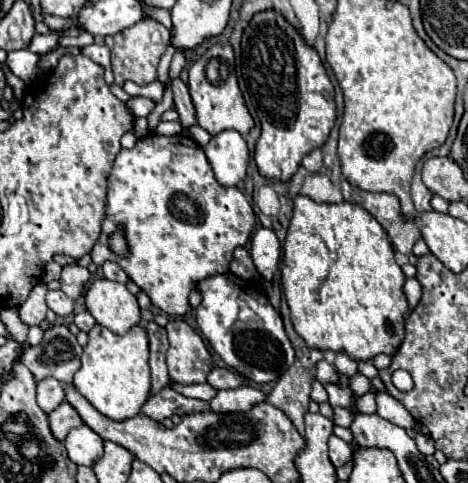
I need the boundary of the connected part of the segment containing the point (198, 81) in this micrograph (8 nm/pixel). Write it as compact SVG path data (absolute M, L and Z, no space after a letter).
M214 44L210 46L190 68L188 72L188 88L190 96L196 108L196 122L202 126L208 134L224 132L226 128L234 128L236 132L246 134L254 120L250 122L250 112L244 104L242 92L236 82L236 70L234 70L234 52L230 44Z

